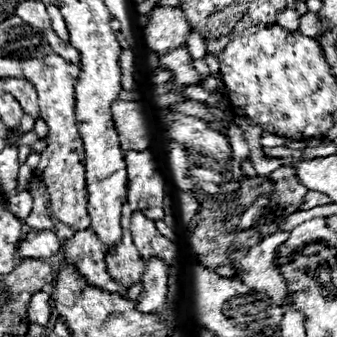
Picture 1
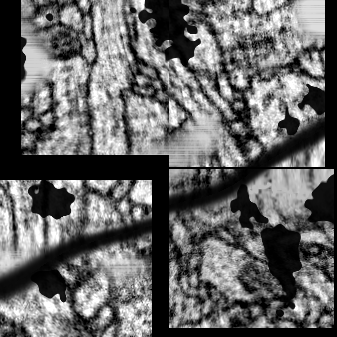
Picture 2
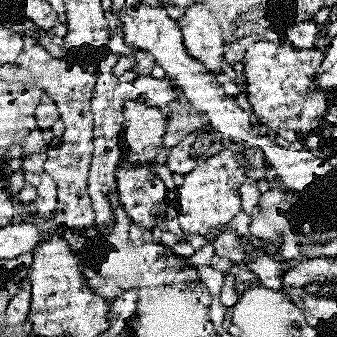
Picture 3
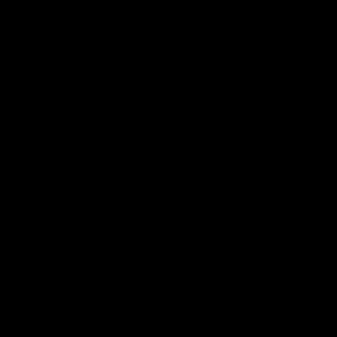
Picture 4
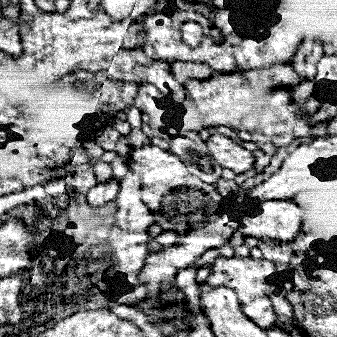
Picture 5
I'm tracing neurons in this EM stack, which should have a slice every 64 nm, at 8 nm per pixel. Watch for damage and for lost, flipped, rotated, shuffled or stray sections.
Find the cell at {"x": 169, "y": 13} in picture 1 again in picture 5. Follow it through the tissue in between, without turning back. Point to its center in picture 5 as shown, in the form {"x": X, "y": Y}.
{"x": 282, "y": 218}

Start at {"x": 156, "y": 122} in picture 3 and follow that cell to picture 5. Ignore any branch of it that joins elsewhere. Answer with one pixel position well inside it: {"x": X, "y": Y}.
{"x": 222, "y": 101}

